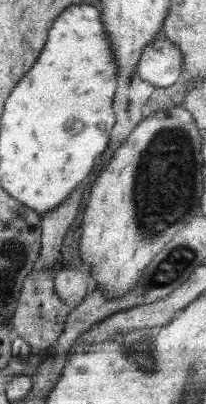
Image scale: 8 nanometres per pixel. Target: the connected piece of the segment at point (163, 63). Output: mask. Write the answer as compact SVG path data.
M158 35L145 46L137 62L136 72L152 89L171 87L181 79L182 61L179 48L171 44L169 39Z

